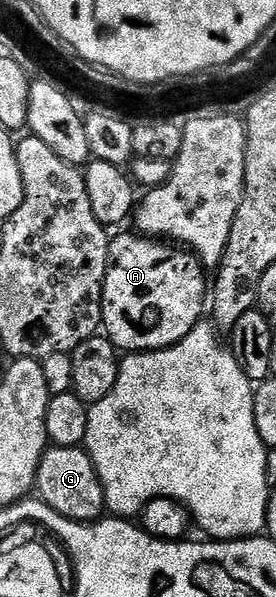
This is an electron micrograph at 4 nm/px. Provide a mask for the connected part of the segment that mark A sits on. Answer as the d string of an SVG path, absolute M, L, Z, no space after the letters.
M130 233L131 235L119 235L110 240L107 245L107 272L105 273L105 281L103 282L103 326L102 330L107 331L107 335L111 338L111 343L115 347L120 347L120 352L134 353L136 351L160 351L166 347L172 347L177 341L181 341L198 325L205 315L205 300L209 295L209 283L203 280L205 274L204 268L198 259L186 250L180 249L175 245L168 245L163 241L156 241L146 238L138 233Z

